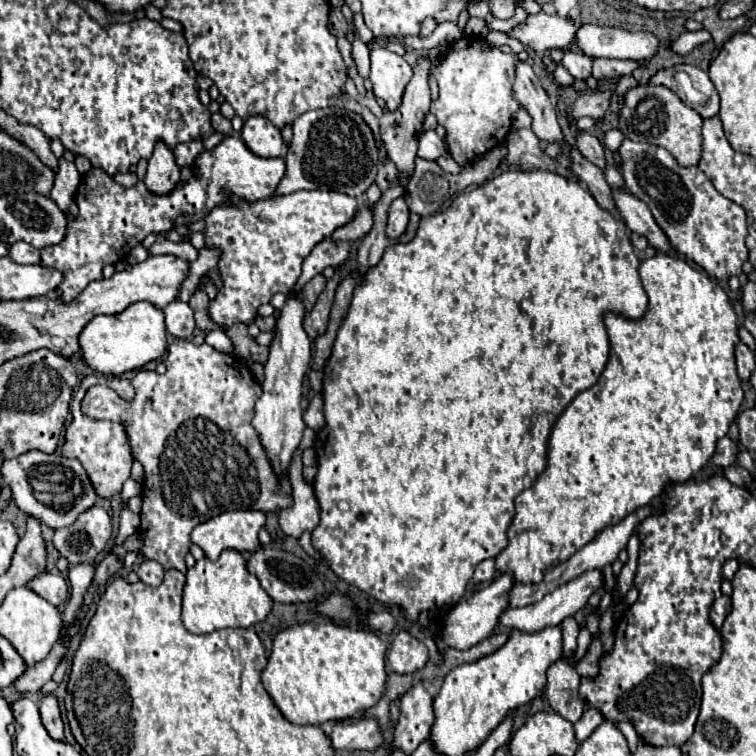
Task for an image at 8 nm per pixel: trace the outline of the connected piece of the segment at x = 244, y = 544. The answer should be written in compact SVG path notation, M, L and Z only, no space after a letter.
M236 510L214 516L192 530L192 542L198 544L210 560L216 560L222 550L252 554L258 550L258 532L266 518L256 510Z

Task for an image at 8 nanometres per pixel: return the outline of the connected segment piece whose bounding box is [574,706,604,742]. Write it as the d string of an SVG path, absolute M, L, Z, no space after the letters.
M588 706L588 708L584 710L584 714L580 716L580 720L576 720L576 722L574 722L576 740L578 740L578 742L586 740L586 738L594 732L594 728L596 728L596 726L600 726L602 722L604 722L604 716L602 716L596 708Z

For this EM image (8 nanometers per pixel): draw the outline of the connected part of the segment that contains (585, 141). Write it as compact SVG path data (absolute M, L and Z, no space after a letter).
M584 132L576 138L576 148L580 150L580 154L590 160L592 164L596 164L600 170L606 170L606 158L604 158L604 150L602 150L602 144L596 136Z

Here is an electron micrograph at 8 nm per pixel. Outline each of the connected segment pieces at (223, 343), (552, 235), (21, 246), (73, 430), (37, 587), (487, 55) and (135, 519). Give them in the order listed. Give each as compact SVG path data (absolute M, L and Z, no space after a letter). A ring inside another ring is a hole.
M222 330L208 332L208 334L206 334L206 342L208 342L210 346L214 346L218 352L224 352L224 354L232 354L232 352L234 352L234 344L230 342L230 338L228 338Z
M504 170L482 186L462 192L448 210L422 218L410 242L386 248L382 260L370 268L366 278L356 286L348 312L338 328L332 356L324 366L322 396L326 424L318 430L314 442L318 466L314 494L320 506L320 524L312 530L312 546L338 578L358 586L386 606L400 606L414 622L422 610L454 604L462 598L474 568L486 558L496 558L498 552L506 548L506 528L514 516L514 498L524 488L530 488L544 472L548 436L554 422L572 398L594 386L602 374L608 362L604 314L616 312L628 318L642 318L646 312L648 296L642 288L638 266L640 260L630 244L626 224L602 210L594 196L576 180L548 170ZM604 222L614 226L612 236L602 228Z
M14 242L8 256L18 264L40 264L40 250L26 242Z
M90 374L84 376L80 382L80 388L74 392L72 402L70 402L70 412L72 412L72 422L66 428L66 440L62 444L62 456L66 458L76 458L80 460L80 464L84 466L84 470L88 472L88 478L96 490L96 494L100 498L112 498L116 494L120 494L122 484L130 478L130 468L132 468L132 452L130 452L130 444L128 444L128 436L126 436L126 428L122 422L110 422L110 420L90 420L88 416L82 414L80 410L80 402L86 394L86 390L94 384L102 384L112 388L118 396L122 396L124 400L132 400L134 398L134 388L126 378L118 378L118 376L104 376L104 374Z
M42 572L34 580L30 580L26 586L32 592L36 592L40 598L48 600L52 606L62 606L68 600L68 582L62 574Z
M464 36L456 40L446 56L432 68L438 80L438 98L432 100L430 112L436 116L438 124L444 126L444 142L450 156L466 166L476 156L490 152L500 146L512 126L512 114L520 108L512 94L514 86L514 54L504 54L492 48L482 38Z
M122 508L120 512L120 534L116 538L116 544L122 544L130 534L136 534L140 528L140 516Z

